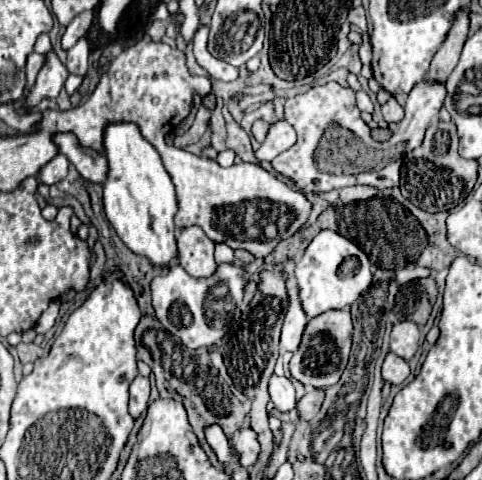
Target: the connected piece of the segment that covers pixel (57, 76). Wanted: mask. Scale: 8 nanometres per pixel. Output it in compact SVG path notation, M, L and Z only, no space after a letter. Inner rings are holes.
M55 51L47 53L47 63L45 67L39 71L35 85L29 89L27 97L25 97L25 111L31 111L33 107L37 107L43 99L53 99L59 95L65 79L67 79L69 71L67 67L59 61Z

